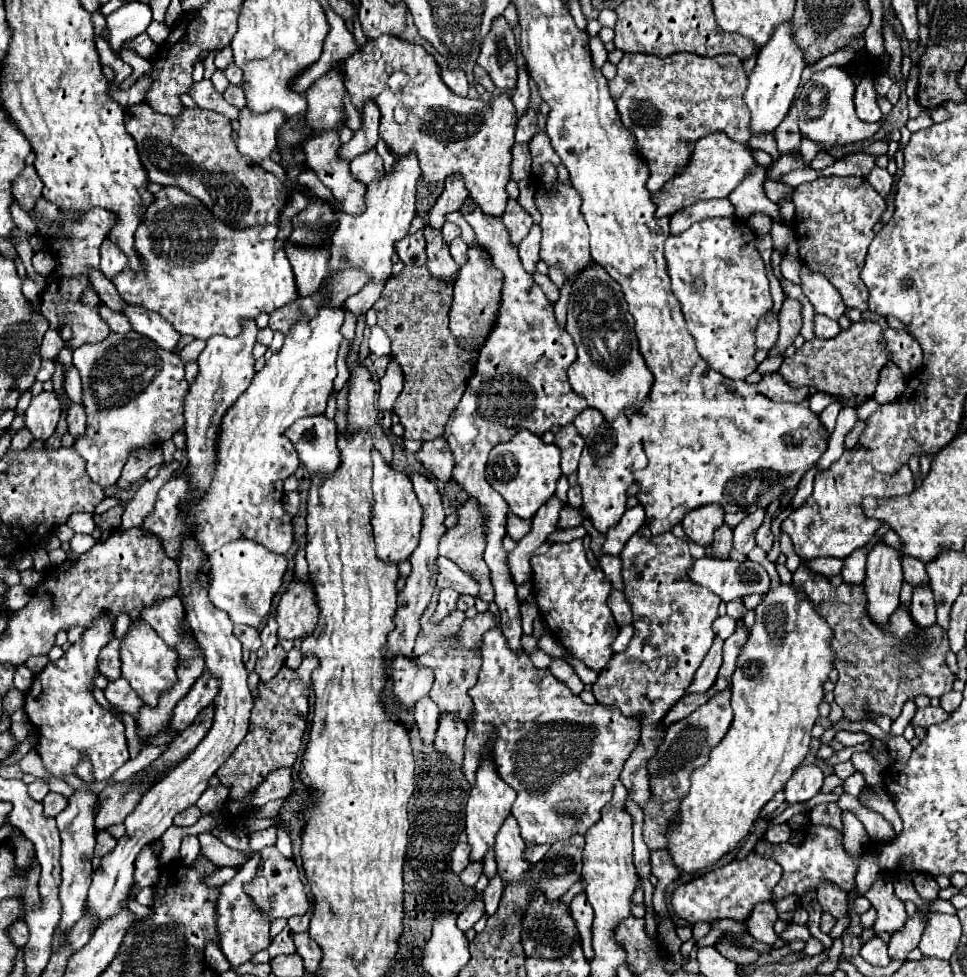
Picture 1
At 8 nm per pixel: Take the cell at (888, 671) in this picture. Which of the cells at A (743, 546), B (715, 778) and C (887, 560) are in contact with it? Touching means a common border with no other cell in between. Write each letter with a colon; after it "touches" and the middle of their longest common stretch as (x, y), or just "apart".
A: apart
B: touches (829, 626)
C: touches (868, 612)

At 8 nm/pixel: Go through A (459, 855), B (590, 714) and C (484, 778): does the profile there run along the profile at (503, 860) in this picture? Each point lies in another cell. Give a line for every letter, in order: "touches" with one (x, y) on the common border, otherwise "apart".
A: apart
B: touches (519, 828)
C: touches (500, 828)

